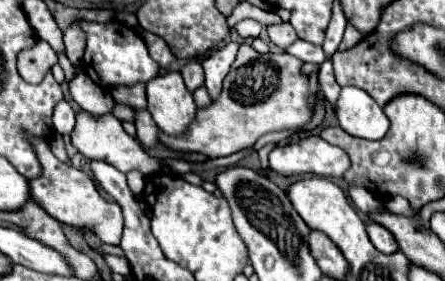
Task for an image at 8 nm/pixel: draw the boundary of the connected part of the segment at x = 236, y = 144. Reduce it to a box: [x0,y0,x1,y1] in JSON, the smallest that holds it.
[159,44,313,158]

